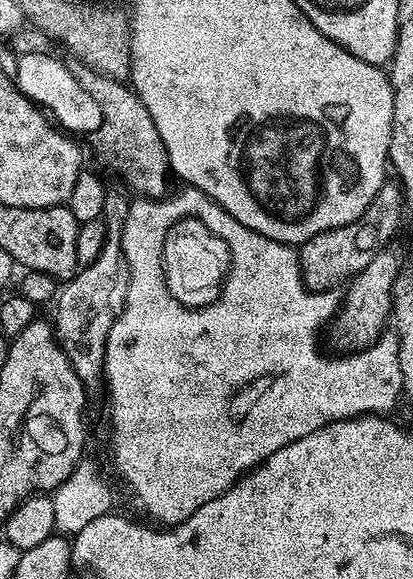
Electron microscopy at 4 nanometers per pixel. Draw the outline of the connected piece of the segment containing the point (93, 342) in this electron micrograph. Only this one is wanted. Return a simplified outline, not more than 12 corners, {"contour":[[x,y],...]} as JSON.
{"contour":[[107,191],[104,250],[61,285],[54,335],[87,390],[103,383],[108,334],[132,265],[132,200]]}

